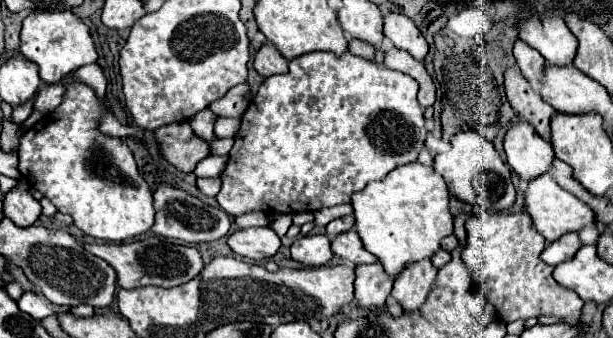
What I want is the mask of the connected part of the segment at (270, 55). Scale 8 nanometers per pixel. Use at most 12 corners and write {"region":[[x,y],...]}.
{"region":[[263,44],[255,56],[261,76],[287,72],[287,60],[273,44]]}

